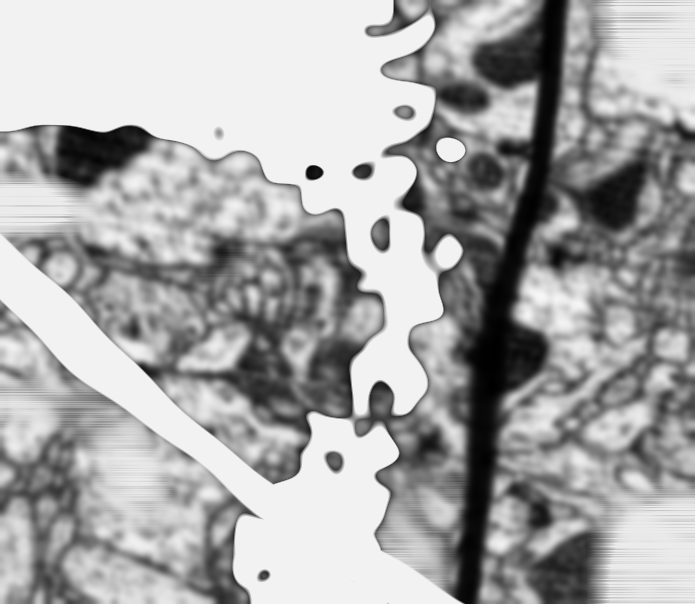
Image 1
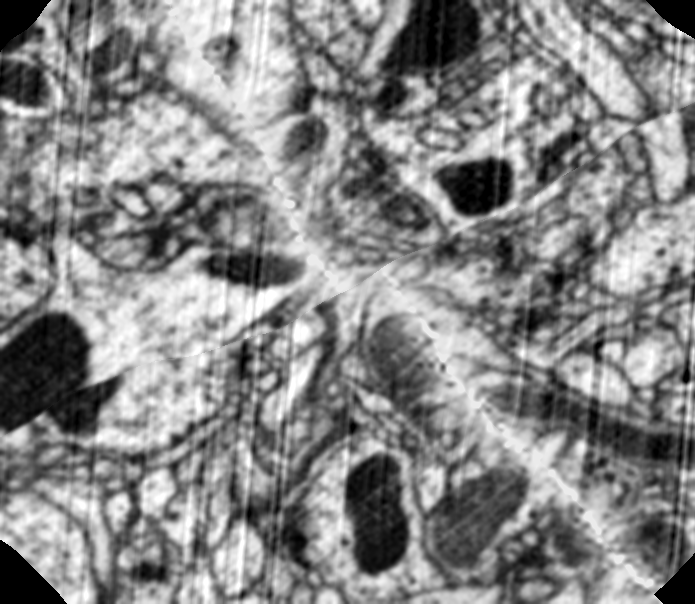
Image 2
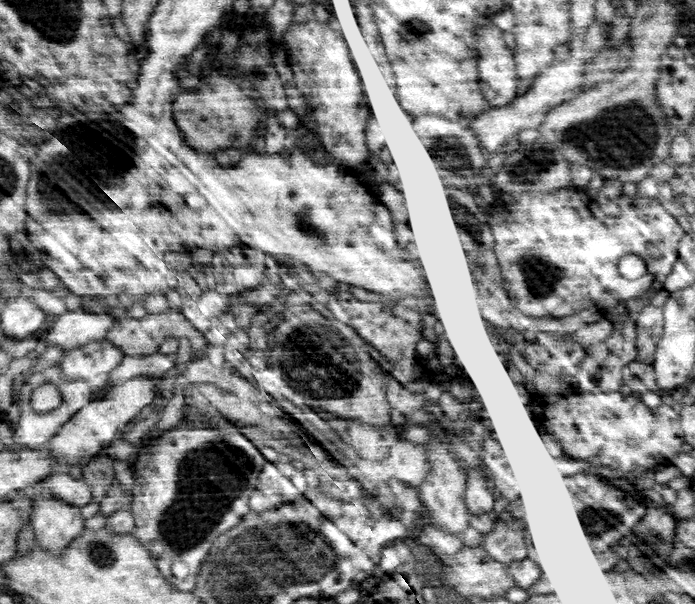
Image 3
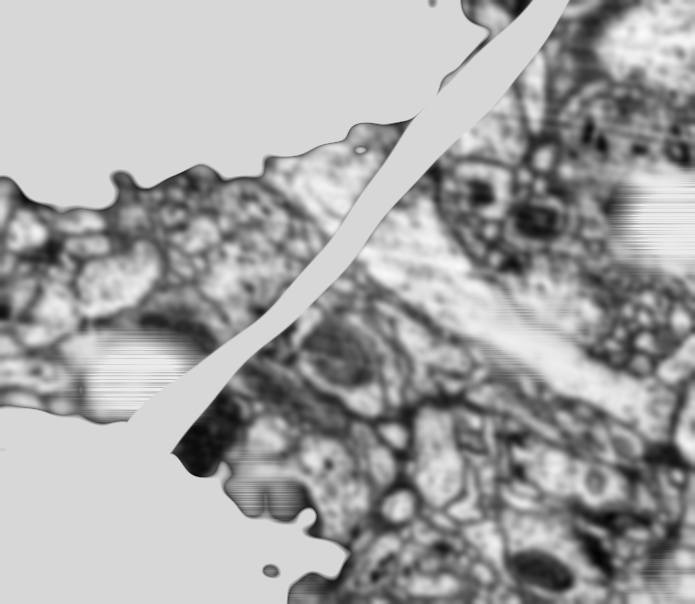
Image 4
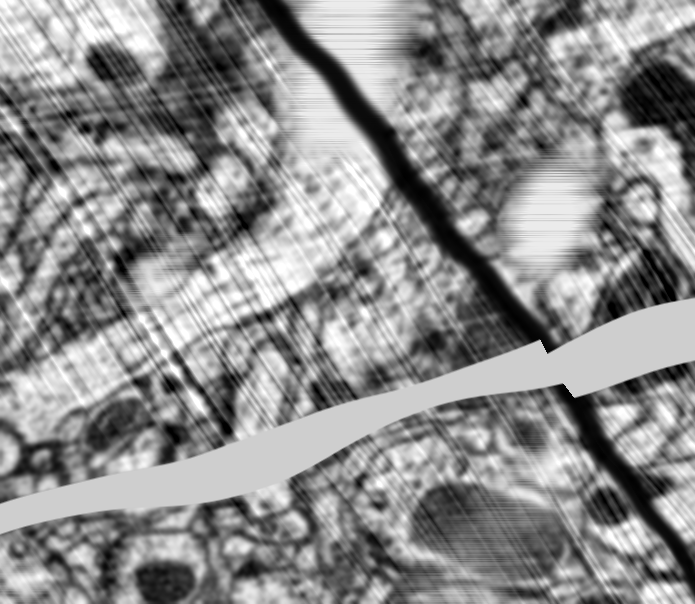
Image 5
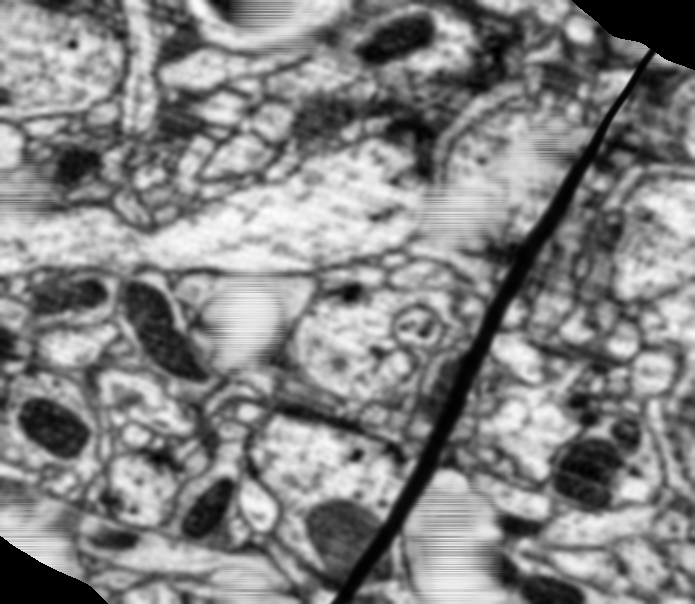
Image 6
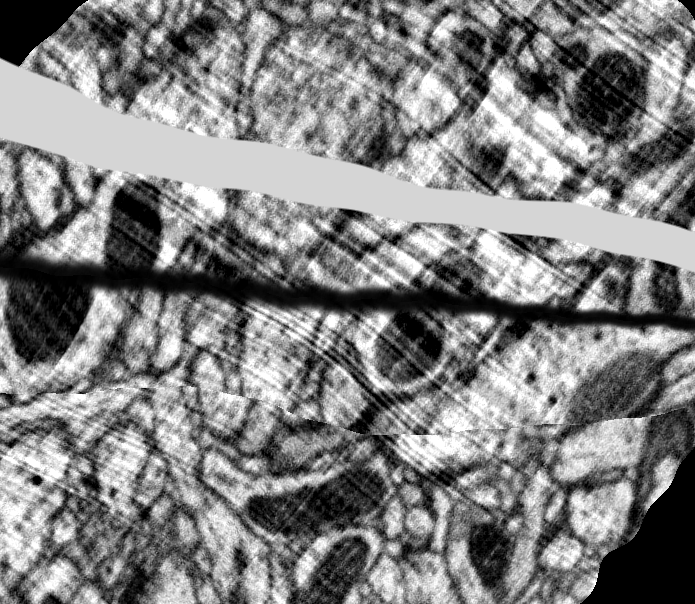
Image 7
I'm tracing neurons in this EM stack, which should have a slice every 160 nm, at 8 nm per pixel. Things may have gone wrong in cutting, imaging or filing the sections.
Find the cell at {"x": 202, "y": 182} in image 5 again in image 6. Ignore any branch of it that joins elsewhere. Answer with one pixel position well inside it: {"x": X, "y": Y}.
{"x": 244, "y": 153}

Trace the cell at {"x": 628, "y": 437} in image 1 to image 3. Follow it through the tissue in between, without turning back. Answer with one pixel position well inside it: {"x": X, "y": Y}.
{"x": 677, "y": 353}

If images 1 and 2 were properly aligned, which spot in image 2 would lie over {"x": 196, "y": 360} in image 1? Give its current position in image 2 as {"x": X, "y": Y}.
{"x": 307, "y": 449}

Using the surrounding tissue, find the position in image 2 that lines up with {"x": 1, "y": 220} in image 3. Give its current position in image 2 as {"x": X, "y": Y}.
{"x": 36, "y": 434}

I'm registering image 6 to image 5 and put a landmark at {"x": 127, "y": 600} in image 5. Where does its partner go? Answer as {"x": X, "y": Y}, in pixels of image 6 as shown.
{"x": 16, "y": 429}

